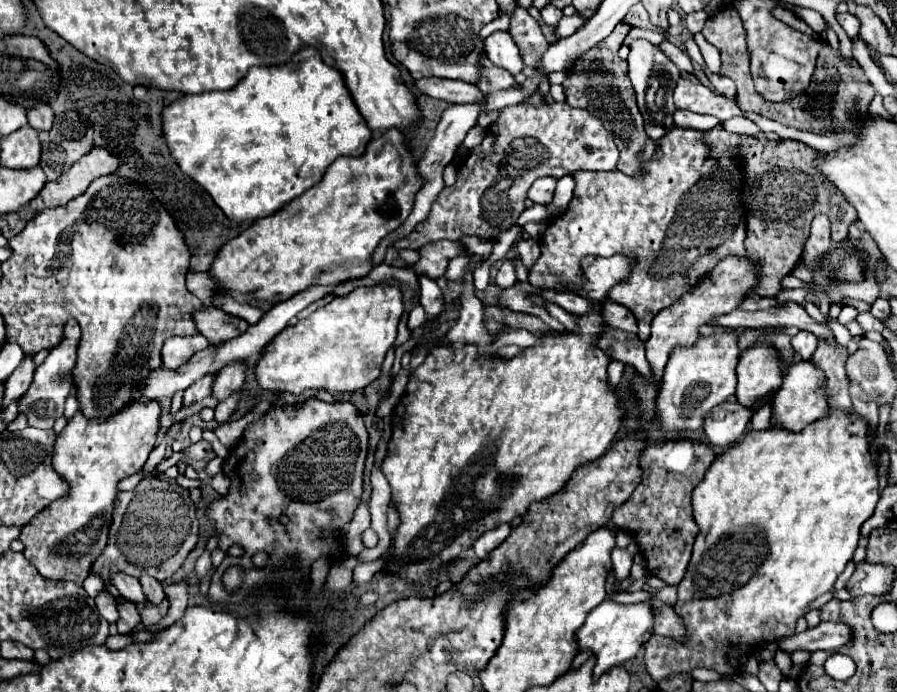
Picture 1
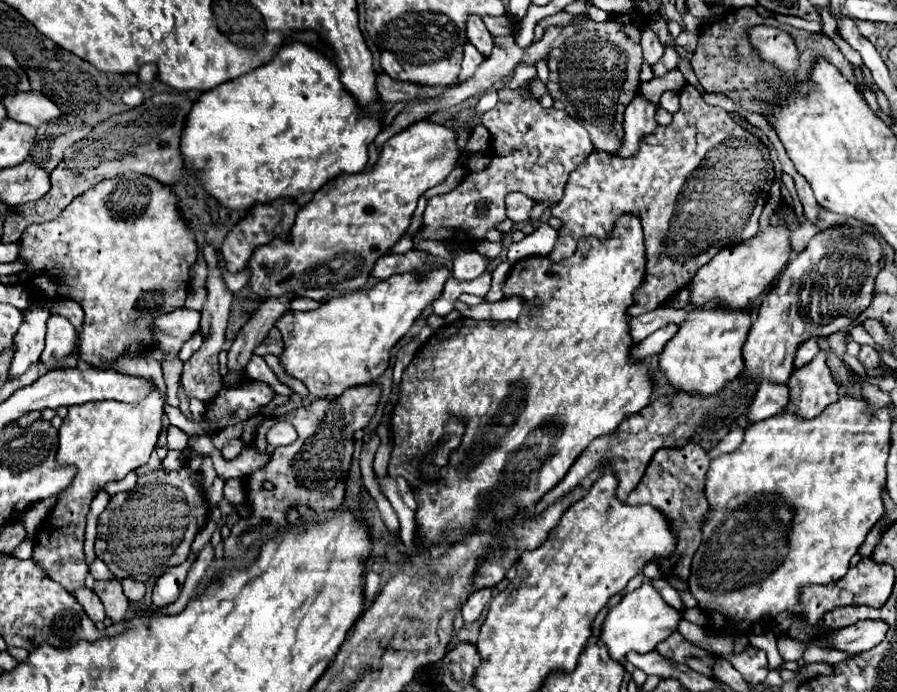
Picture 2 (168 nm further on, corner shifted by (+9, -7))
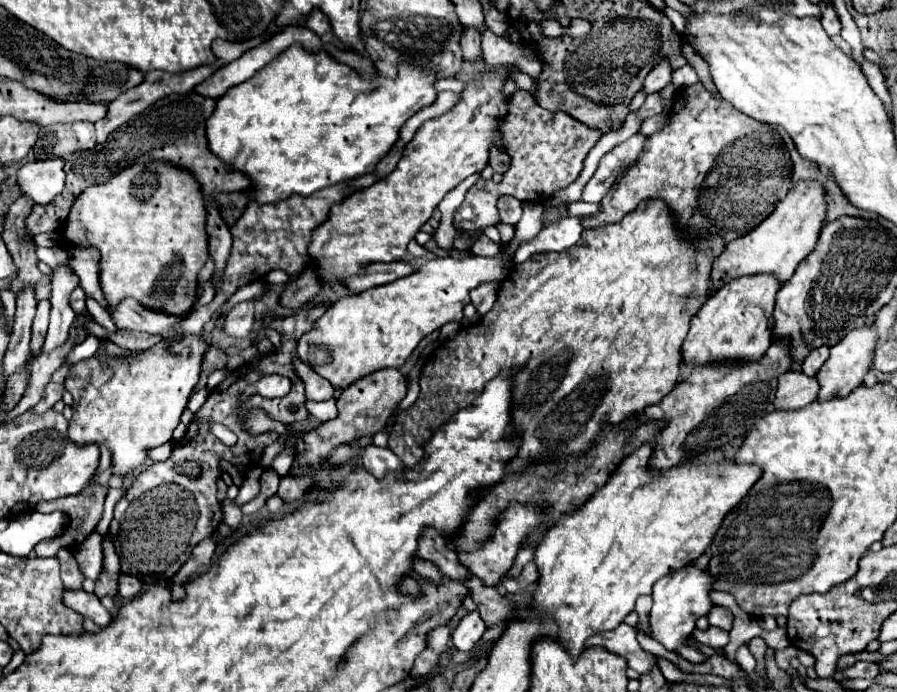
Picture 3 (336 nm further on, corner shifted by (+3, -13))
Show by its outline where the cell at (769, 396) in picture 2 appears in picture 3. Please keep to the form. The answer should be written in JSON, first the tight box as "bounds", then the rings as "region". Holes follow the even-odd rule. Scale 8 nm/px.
{"bounds":[774,369,818,411],"region":[[[790,369],[778,377],[774,407],[796,411],[798,407],[806,407],[808,403],[812,403],[816,395],[818,395],[818,381],[814,377]]]}

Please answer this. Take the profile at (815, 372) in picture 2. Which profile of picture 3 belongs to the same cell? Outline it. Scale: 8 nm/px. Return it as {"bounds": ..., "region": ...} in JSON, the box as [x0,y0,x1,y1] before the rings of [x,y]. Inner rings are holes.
{"bounds":[816,327,878,401],"region":[[[860,327],[860,329],[854,329],[850,335],[846,335],[846,339],[842,339],[842,343],[836,343],[834,347],[830,347],[830,357],[816,375],[816,379],[820,383],[818,401],[844,399],[846,395],[850,395],[854,391],[854,387],[858,387],[862,383],[864,375],[870,371],[870,365],[872,365],[876,339],[878,339],[878,335],[876,335],[874,327]]]}

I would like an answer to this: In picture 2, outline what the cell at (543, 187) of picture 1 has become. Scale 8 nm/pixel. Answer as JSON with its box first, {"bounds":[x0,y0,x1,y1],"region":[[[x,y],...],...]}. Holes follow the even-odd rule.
{"bounds":[506,193,534,223],"region":[[[508,193],[508,197],[506,197],[506,215],[514,223],[522,223],[522,221],[528,219],[532,205],[534,205],[534,201],[524,197],[522,193]]]}

